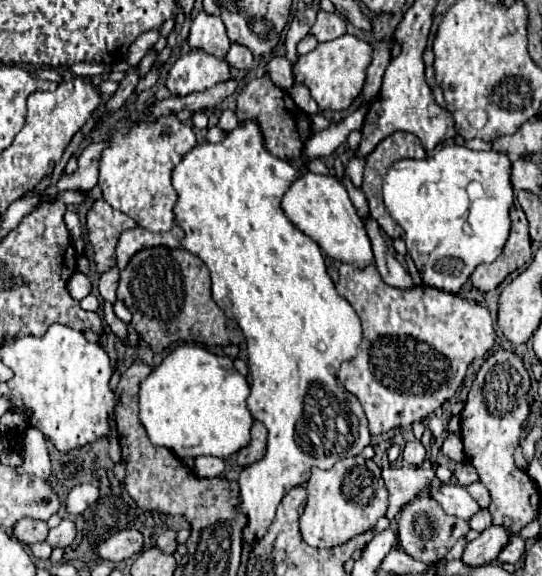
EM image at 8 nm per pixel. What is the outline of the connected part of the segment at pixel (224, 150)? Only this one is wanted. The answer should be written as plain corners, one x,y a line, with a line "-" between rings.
254,119
240,121
238,127
232,133
228,133
228,137
224,141
220,141
220,143
208,143
208,141
204,141
200,145
196,145
192,151
188,151
184,155
184,159
172,171
172,185
174,185
174,191
178,195
176,205
174,205
174,223
178,227
182,227
182,231
184,231
184,239
180,241
180,245
182,245
182,249
188,249
190,253
198,255
206,263
206,267
210,269
210,275
212,275
212,299
226,313
226,317
230,317
232,321
236,321
240,325
240,329
242,329
242,333
246,337
246,343
248,343
248,367
250,367
250,377
252,377
252,385
250,385
252,393
248,397
248,409
250,409
252,417
258,419
258,421
262,421
266,425
266,429
268,429
268,449
266,449
266,455
260,461
244,467
244,471
240,473
240,479
238,479
238,483
240,483
240,507
238,509
248,515
248,525
244,527
244,541
248,541
248,543
252,543
254,539
260,539
266,533
266,527
274,519
276,507
282,501
282,497
290,489
306,483
310,479
310,469
312,467
330,469
342,457
356,457
370,443
368,421
366,421
366,415
364,415
364,411
360,407
360,401
344,389
344,385
338,381
338,375
336,375
338,367
344,361
348,361
348,359
352,359
356,355
356,347
362,341
360,319
358,319
356,311
352,309
352,305
336,293
334,283
332,283
332,279
326,273
324,257
322,257
322,251
320,251
318,243
312,241
308,235
304,235
300,229
296,229
284,217
284,213
280,209
282,195
286,193
286,189
290,187
290,183
298,175
302,175
304,171
306,171
304,167
302,169
290,167
288,161
282,161
282,159
274,157
264,147
264,137
262,137
260,125

